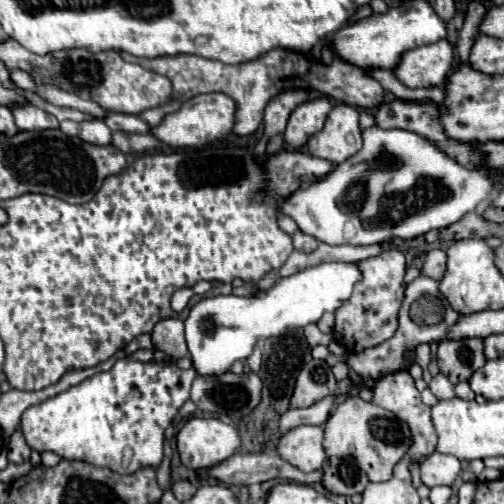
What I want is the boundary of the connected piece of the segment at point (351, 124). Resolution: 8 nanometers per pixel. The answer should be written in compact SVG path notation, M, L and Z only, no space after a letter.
M338 104L328 114L324 128L308 140L308 150L316 158L340 164L360 150L362 146L360 134L362 130L358 126L356 108Z

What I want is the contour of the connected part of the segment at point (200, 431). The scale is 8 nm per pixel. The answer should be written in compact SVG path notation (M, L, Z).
M190 418L176 436L180 460L186 468L214 468L240 448L236 428L218 418Z

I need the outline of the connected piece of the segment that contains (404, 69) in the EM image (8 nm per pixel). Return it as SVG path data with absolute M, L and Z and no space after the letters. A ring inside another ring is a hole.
M440 40L436 44L426 44L404 52L394 68L394 74L408 88L444 88L450 68L452 44L448 40Z

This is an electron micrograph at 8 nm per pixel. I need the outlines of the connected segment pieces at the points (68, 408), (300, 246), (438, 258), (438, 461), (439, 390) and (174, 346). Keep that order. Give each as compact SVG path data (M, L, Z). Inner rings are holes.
M130 356L120 358L108 372L98 372L82 384L44 400L42 404L30 406L22 414L22 432L32 450L44 452L50 450L64 460L82 460L94 466L110 468L118 474L134 474L138 468L152 466L156 468L162 462L162 446L164 446L164 430L176 418L180 406L190 398L190 386L196 378L196 370L182 370L174 362L138 362ZM130 450L132 456L128 464L122 464L124 452Z
M300 230L294 234L294 248L296 248L296 250L308 254L308 252L316 250L316 246L318 246L318 240L316 240L314 236L308 236L308 234L300 232Z
M430 250L424 258L424 266L422 266L422 274L434 280L442 280L446 272L446 252L444 250Z
M434 452L434 454L430 454L422 462L420 476L422 476L422 482L428 488L434 488L434 486L452 486L456 482L458 474L460 474L458 470L462 470L462 464L458 468L458 458L456 456Z
M444 374L434 376L432 382L428 384L428 388L430 388L430 392L432 392L438 400L442 400L442 398L454 398L454 396L456 396L456 394L454 394L454 384L452 384Z
M178 318L160 320L152 332L152 342L154 342L154 348L172 356L172 360L178 360L188 354L186 340L184 340L184 326L182 326L182 320Z

